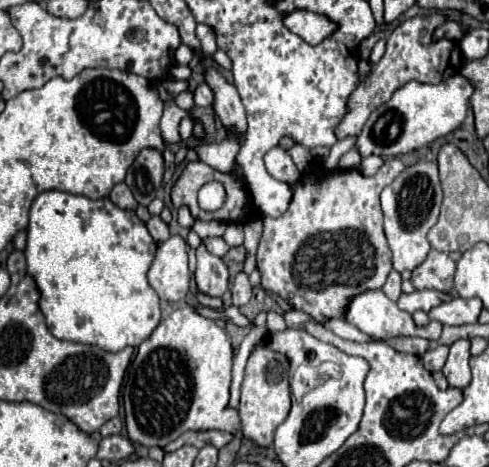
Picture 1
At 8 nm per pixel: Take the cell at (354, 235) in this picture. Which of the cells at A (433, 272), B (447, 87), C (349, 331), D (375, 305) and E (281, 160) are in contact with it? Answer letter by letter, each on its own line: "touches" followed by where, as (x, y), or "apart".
A: apart
B: touches (393, 156)
C: touches (334, 318)
D: touches (357, 295)
E: touches (296, 181)

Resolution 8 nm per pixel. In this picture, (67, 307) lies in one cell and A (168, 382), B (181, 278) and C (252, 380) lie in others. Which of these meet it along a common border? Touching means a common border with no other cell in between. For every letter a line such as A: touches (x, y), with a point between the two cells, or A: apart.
A: touches (151, 332)
B: touches (147, 278)
C: apart

